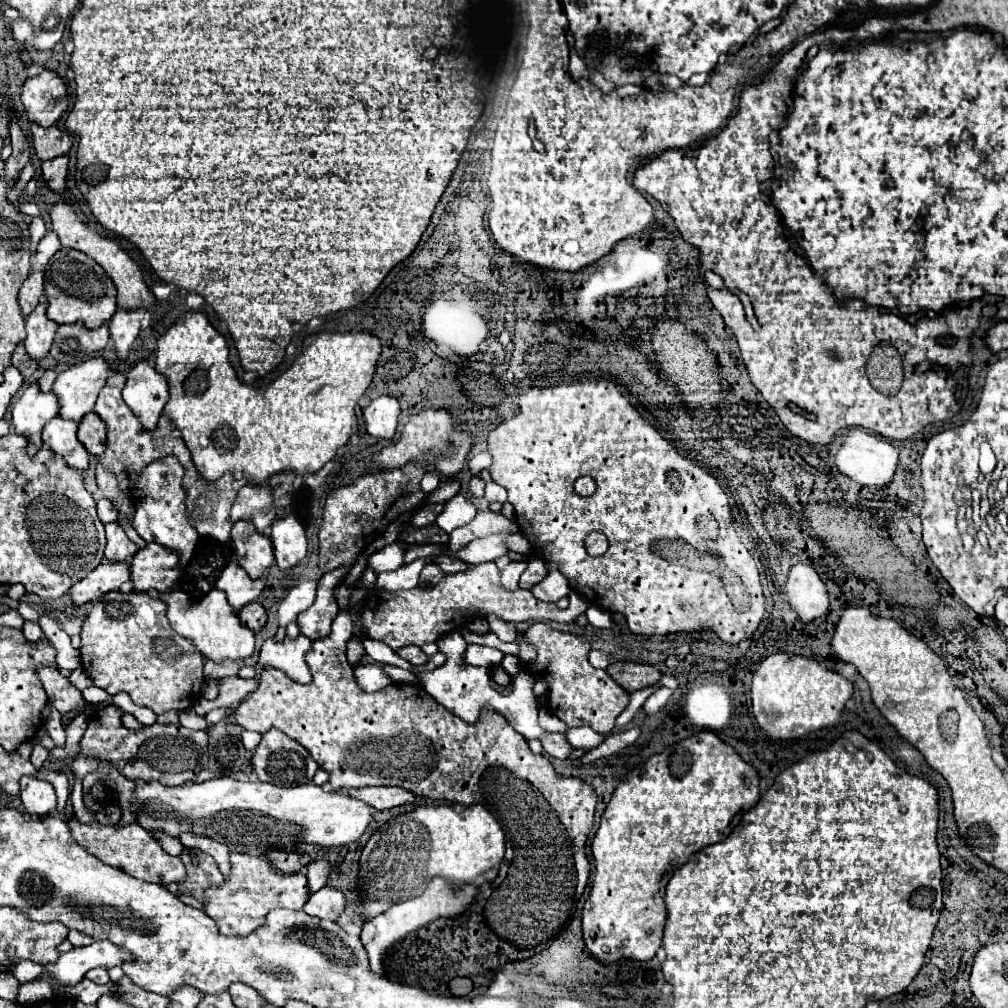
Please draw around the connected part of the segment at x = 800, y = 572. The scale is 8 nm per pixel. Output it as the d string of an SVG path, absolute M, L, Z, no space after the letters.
M808 564L792 566L786 580L786 598L802 622L812 622L826 614L830 606L826 584Z

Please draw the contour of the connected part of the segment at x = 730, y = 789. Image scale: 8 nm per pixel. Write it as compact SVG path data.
M702 730L688 736L630 770L614 790L592 842L596 876L582 912L584 942L590 954L598 962L654 958L662 946L662 932L666 924L664 888L670 880L670 868L674 872L680 864L686 864L694 852L720 842L734 816L750 810L758 798L760 774L712 730Z

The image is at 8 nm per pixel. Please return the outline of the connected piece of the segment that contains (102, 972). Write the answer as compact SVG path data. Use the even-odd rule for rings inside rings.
M94 968L94 970L88 970L86 972L86 978L96 982L96 984L108 984L110 982L110 976L108 976L108 970L106 968Z

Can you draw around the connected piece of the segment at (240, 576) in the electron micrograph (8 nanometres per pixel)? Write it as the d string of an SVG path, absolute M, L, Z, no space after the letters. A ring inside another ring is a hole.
M232 560L216 580L216 588L224 590L230 606L240 610L242 606L254 602L262 594L262 590L266 588L266 578L268 574L264 574L264 578L250 580L248 574L238 566L238 562Z

